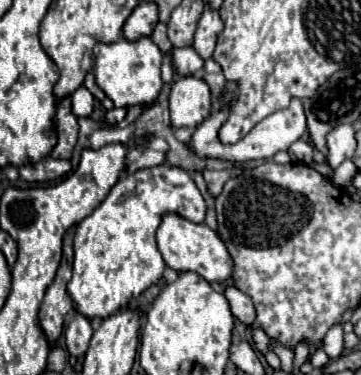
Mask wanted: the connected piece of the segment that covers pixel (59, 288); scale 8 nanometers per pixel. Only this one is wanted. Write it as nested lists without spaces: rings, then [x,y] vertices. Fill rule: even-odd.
[[[71,227],[63,237],[63,259],[61,259],[61,265],[57,269],[53,283],[49,285],[45,293],[45,299],[39,311],[41,327],[51,345],[59,339],[63,323],[65,323],[65,315],[73,309],[73,303],[67,295],[67,283],[73,271],[73,235],[75,235],[75,227]]]

